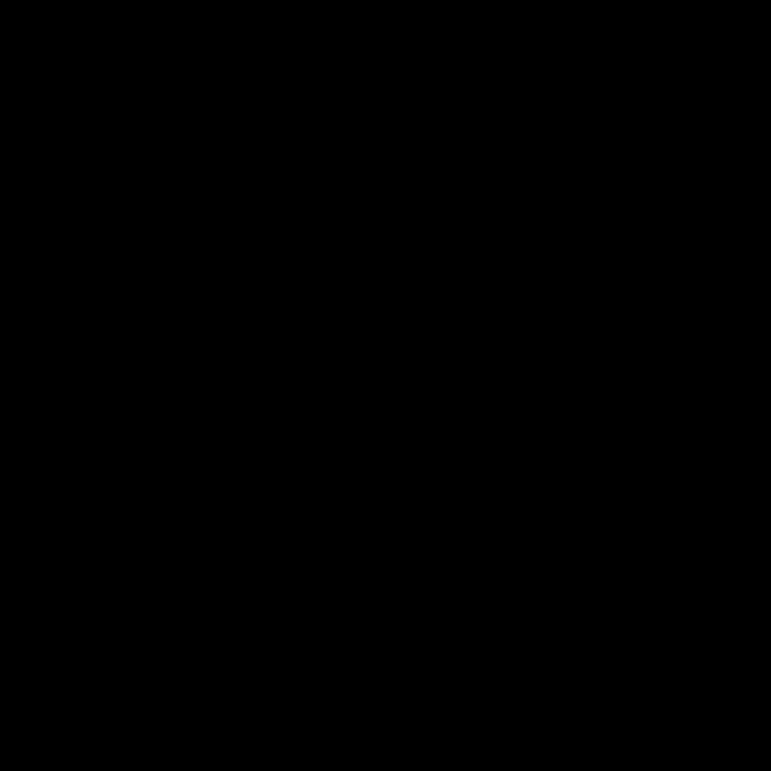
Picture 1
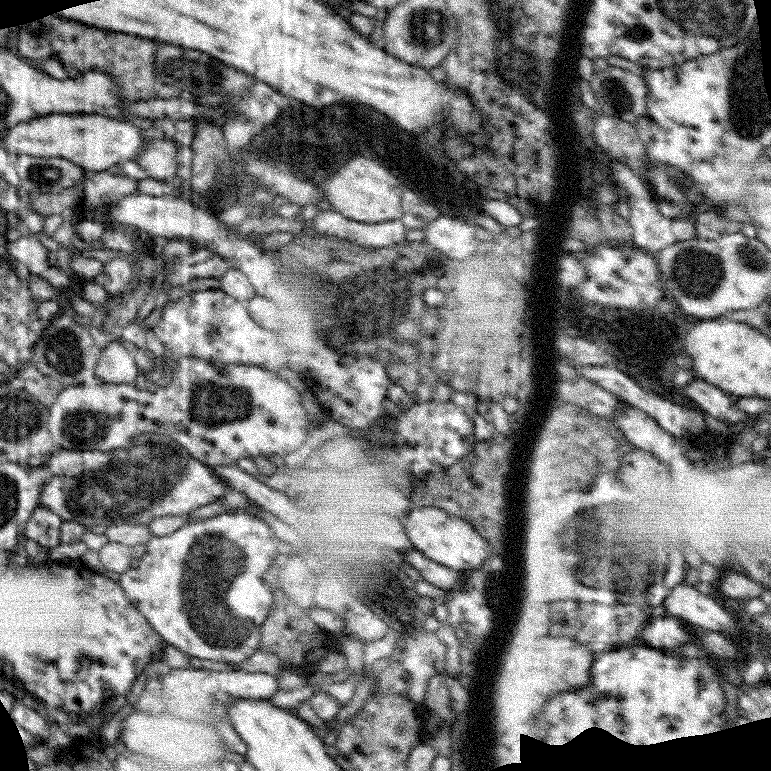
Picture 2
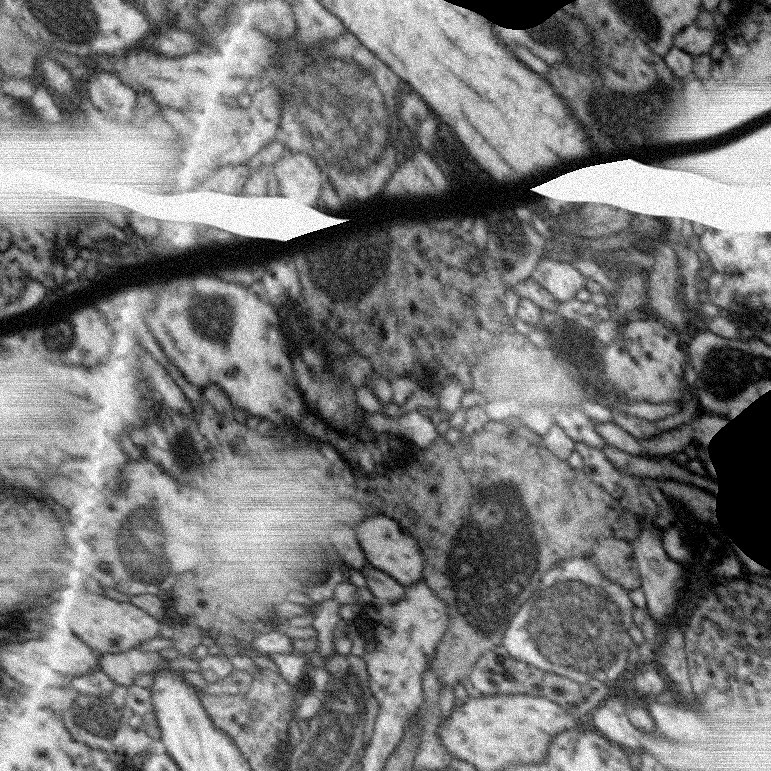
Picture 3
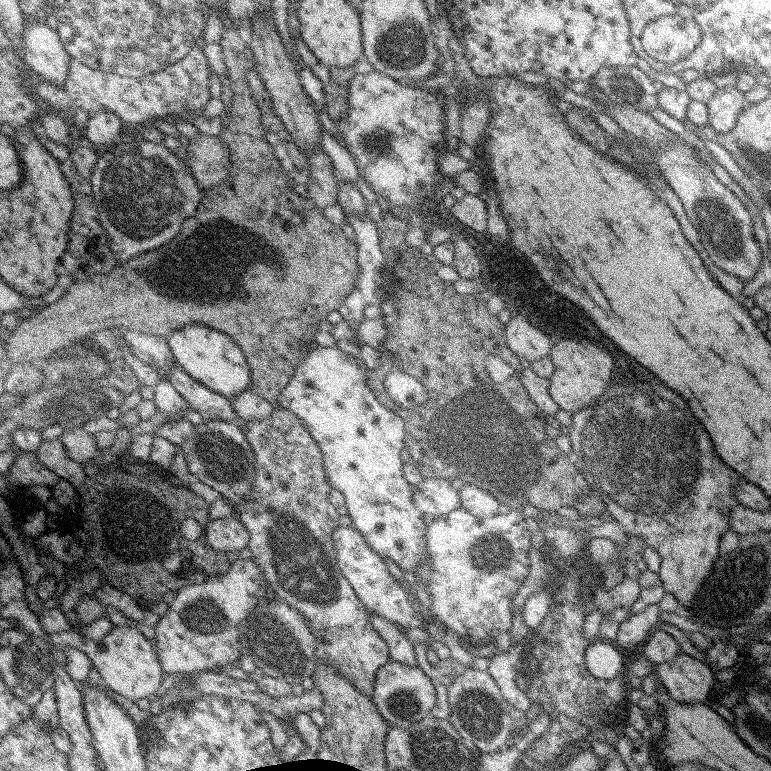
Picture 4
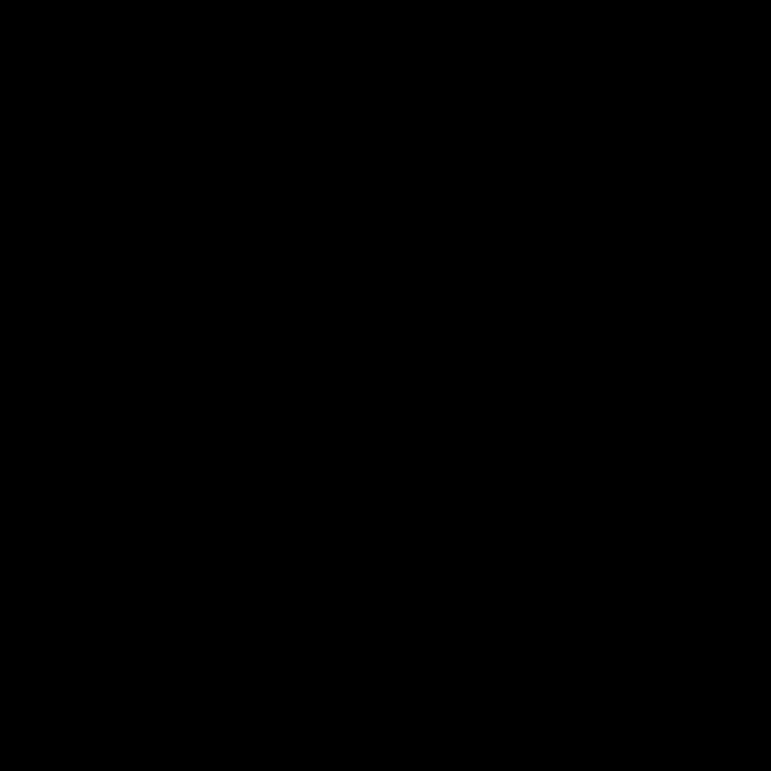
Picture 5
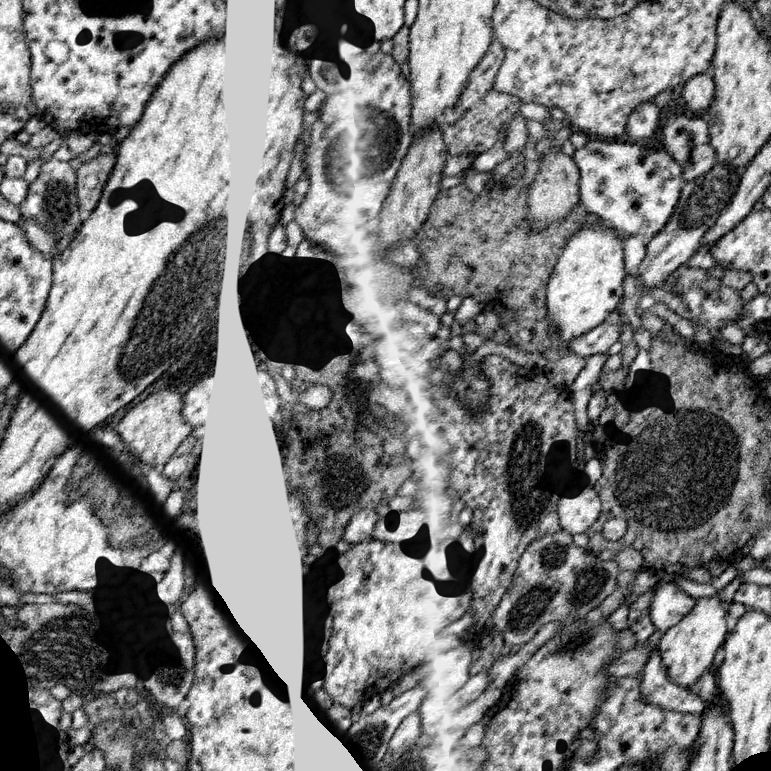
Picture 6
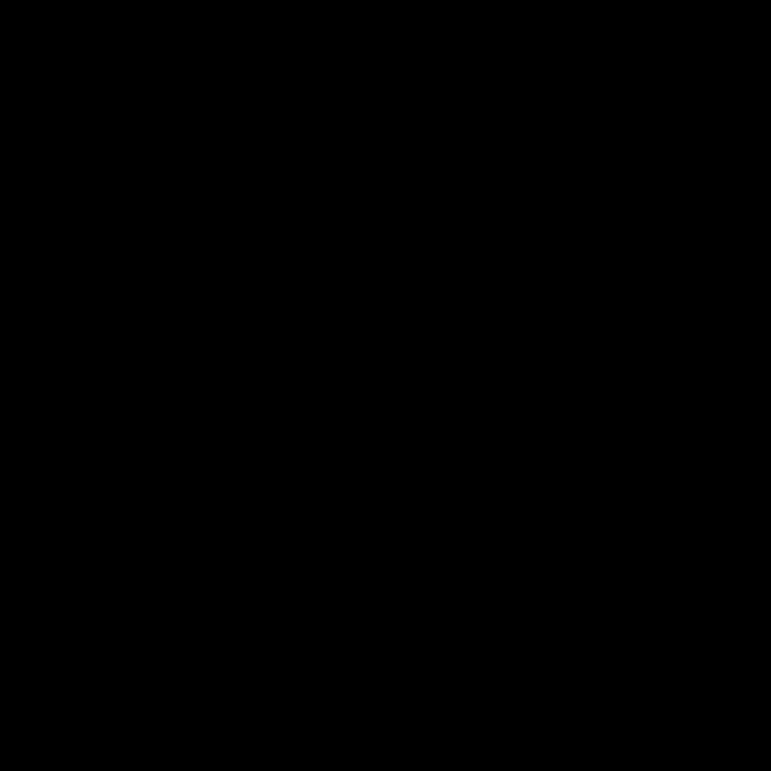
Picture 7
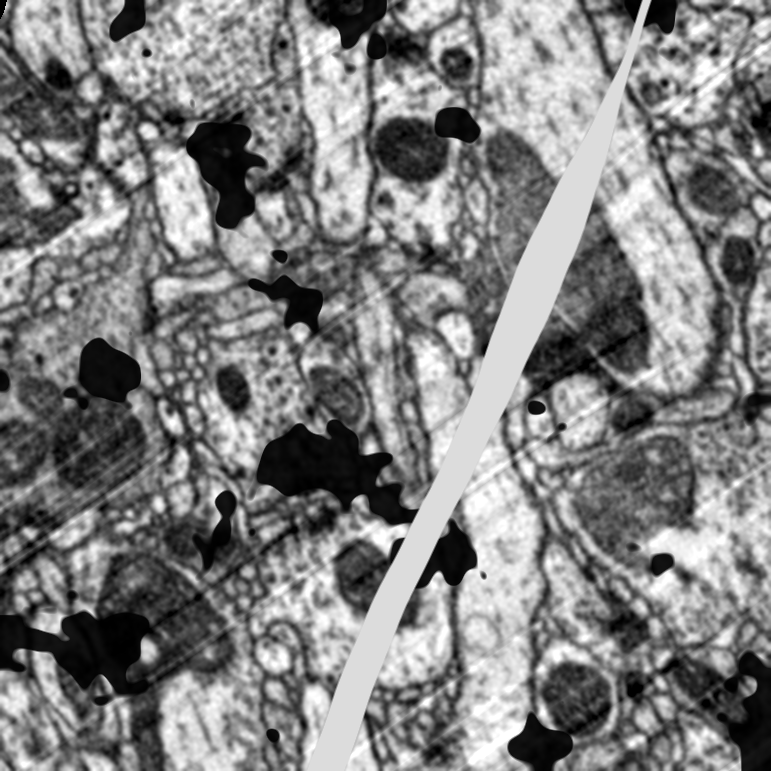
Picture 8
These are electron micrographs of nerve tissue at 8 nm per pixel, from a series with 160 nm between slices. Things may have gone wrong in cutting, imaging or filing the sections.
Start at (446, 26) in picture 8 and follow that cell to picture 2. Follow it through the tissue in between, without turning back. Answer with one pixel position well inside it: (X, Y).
(708, 277)

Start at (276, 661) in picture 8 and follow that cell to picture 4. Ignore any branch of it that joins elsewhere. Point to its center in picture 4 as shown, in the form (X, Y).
(402, 695)

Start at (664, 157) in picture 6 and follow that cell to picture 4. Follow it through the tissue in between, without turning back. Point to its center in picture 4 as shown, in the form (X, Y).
(142, 192)

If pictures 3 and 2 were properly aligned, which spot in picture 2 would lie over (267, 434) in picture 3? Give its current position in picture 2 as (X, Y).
(302, 466)

